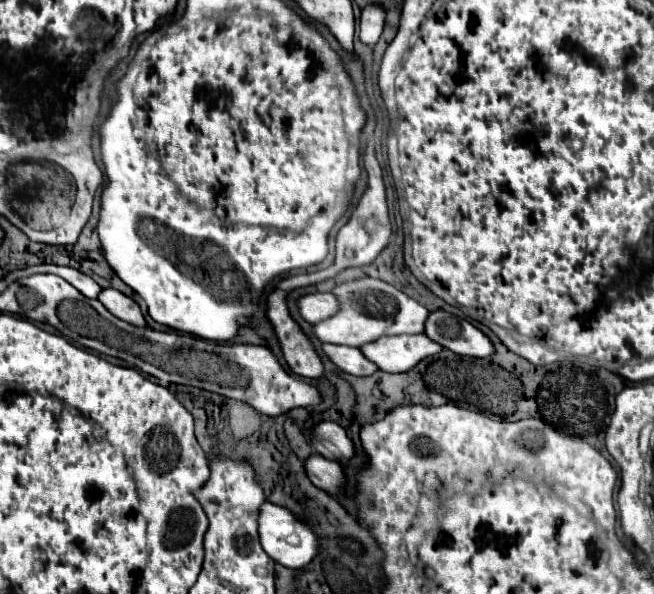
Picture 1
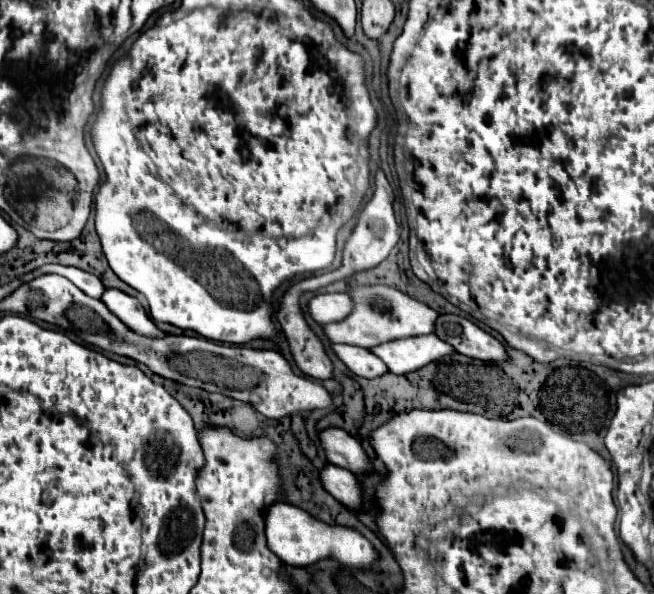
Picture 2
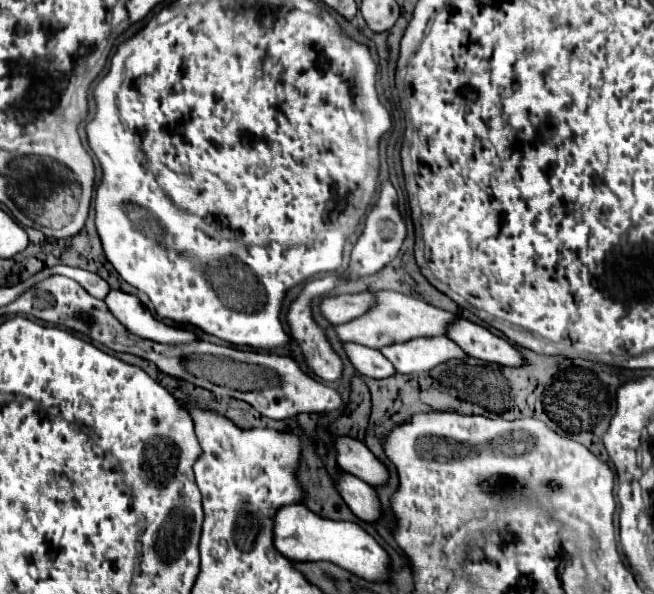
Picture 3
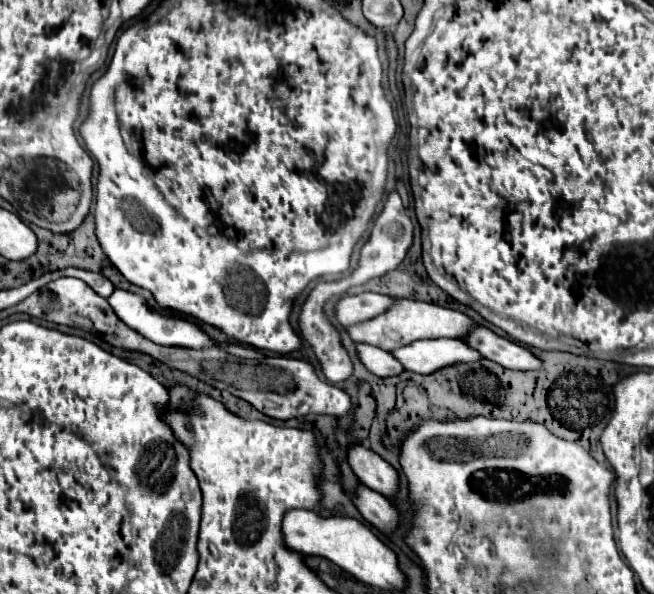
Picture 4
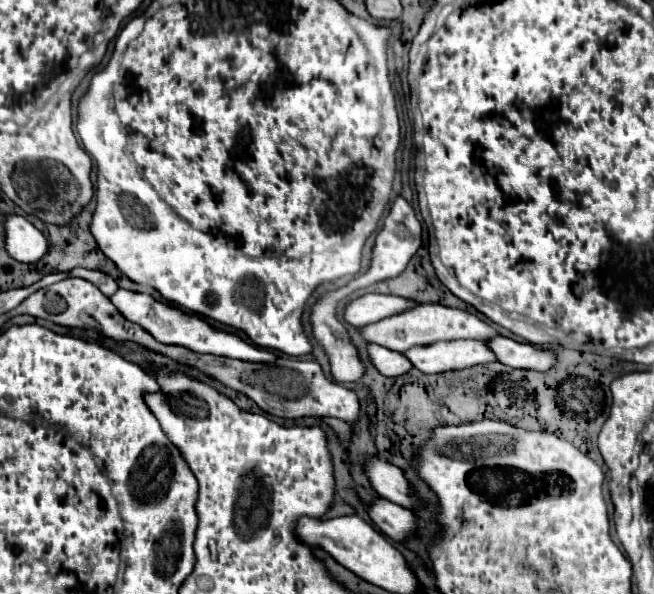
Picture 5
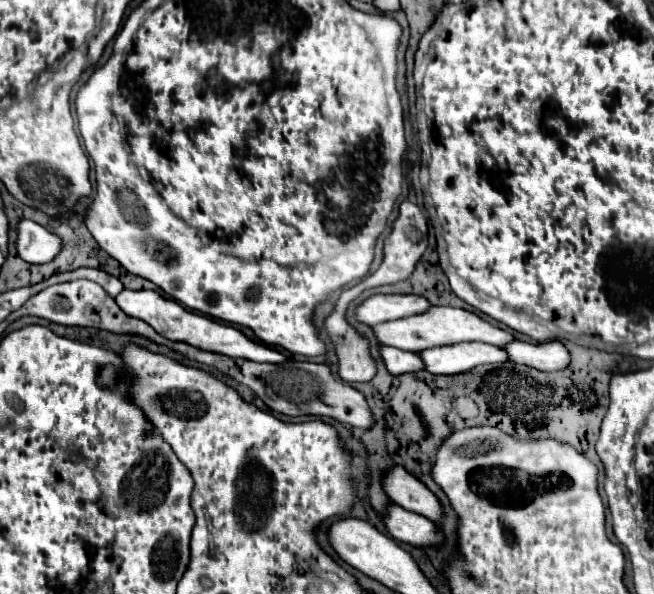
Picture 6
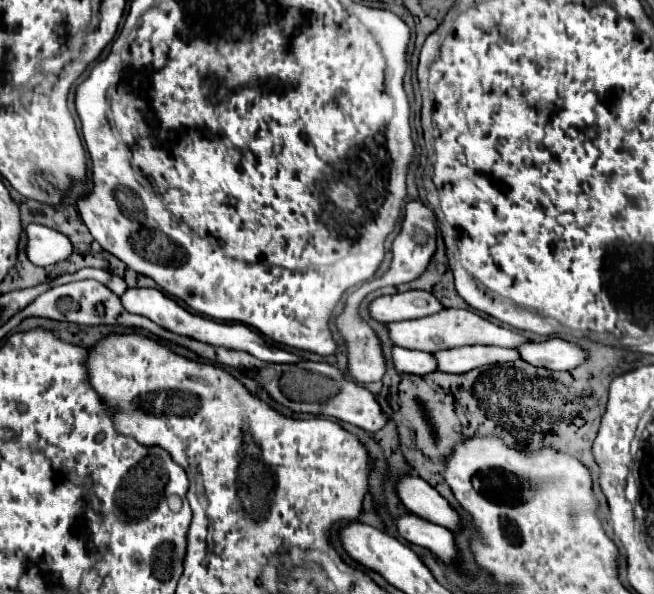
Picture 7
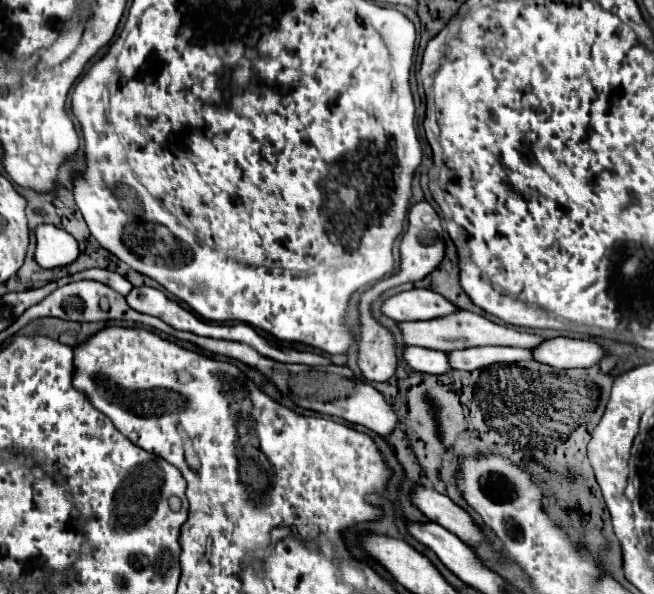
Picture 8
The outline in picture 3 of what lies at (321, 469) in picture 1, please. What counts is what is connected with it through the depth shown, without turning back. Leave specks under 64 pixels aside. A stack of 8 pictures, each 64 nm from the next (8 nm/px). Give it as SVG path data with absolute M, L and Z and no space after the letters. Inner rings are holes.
M340 472L336 480L336 490L358 518L372 522L380 516L380 504L376 492L360 478L348 472Z

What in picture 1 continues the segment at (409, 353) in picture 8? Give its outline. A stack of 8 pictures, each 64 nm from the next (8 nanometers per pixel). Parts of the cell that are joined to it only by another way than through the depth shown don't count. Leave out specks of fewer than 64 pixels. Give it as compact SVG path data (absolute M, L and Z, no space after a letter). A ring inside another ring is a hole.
M322 344L322 352L328 356L328 360L340 368L346 374L352 376L370 376L378 368L370 360L364 360L362 352L358 348L350 346L338 346L338 344Z

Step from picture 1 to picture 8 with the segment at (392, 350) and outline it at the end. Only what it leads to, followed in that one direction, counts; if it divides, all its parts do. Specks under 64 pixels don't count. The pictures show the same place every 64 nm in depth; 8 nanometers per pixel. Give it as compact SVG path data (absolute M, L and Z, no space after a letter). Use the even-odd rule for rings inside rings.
M476 346L466 350L448 352L448 364L452 370L476 370L496 362L512 364L520 360L532 360L532 354L526 348L506 348L506 346Z

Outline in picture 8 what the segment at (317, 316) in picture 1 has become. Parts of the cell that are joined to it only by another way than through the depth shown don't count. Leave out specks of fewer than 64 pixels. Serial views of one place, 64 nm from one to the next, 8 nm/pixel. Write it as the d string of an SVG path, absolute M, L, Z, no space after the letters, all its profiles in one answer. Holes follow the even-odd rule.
M414 288L408 292L400 292L388 300L382 302L380 312L396 322L404 320L430 320L438 316L452 314L456 308L444 300L444 296L424 290L424 288Z

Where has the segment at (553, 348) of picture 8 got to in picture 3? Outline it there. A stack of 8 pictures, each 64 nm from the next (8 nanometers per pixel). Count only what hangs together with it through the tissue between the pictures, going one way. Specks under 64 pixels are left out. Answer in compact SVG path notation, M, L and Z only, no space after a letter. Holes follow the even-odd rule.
M456 318L452 322L452 328L448 328L446 332L446 338L454 340L454 344L458 344L472 358L502 364L502 366L524 364L524 358L508 340L492 334L490 330L466 318Z

